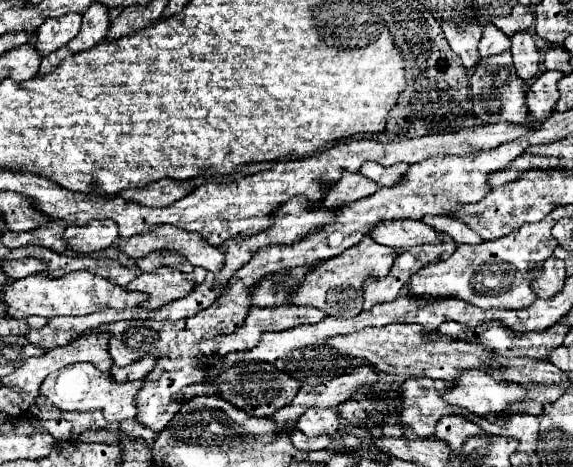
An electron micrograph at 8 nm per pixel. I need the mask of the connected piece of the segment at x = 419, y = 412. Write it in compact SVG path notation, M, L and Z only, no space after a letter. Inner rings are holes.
M409 378L403 384L403 414L401 426L407 430L411 438L427 438L429 436L429 418L439 420L441 416L460 415L475 420L473 414L466 409L445 404L441 398L441 390L449 390L453 382L433 380L433 378ZM453 408L459 408L457 412Z

